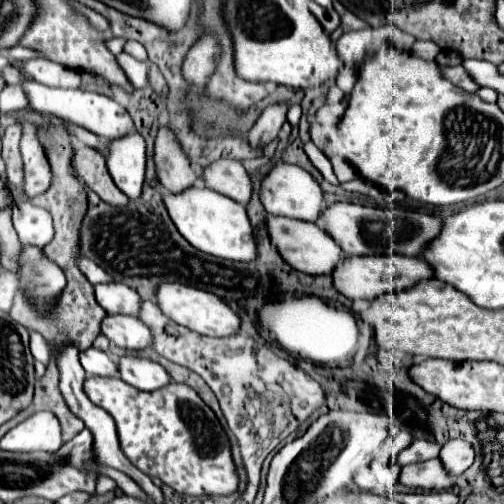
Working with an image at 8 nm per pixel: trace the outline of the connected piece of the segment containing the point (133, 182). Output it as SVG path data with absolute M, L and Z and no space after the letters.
M134 130L124 138L110 142L106 168L114 184L128 196L140 198L144 184L144 166L146 166L146 144L144 138Z

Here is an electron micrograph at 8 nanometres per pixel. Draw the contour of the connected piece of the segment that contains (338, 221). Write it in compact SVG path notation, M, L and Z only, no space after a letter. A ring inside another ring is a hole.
M334 202L320 212L322 228L344 250L346 256L368 254L402 254L420 256L424 246L440 234L442 220L412 210L386 210L378 206L362 206L352 202Z

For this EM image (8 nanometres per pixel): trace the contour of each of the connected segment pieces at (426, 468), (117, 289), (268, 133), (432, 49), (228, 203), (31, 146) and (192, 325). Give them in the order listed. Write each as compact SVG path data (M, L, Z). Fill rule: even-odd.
M430 458L404 466L400 482L408 488L418 490L450 490L454 486L454 478L444 470L440 458Z
M106 282L100 286L94 286L94 294L96 294L98 304L108 314L136 316L140 310L140 296L136 294L136 290L120 282Z
M286 102L266 106L264 112L254 122L254 126L250 128L248 142L252 146L262 146L264 148L270 140L274 140L278 136L280 128L282 128L282 124L286 122L286 110L288 110Z
M416 40L412 46L412 54L426 58L426 60L434 60L438 52L440 52L440 48L432 40Z
M196 188L184 190L184 194L162 194L166 210L176 224L178 232L200 252L212 254L224 260L238 260L250 262L256 258L256 242L252 238L252 226L246 216L246 208L228 196L218 194L210 188Z
M22 122L22 140L20 152L24 162L24 190L26 194L38 196L48 190L52 184L52 170L44 154L44 146L38 140L38 130L30 122Z
M162 282L158 288L156 288L156 296L154 296L158 308L168 316L172 318L172 322L180 324L180 326L186 326L198 334L204 334L204 336L216 336L216 338L222 338L222 336L230 336L234 332L240 330L240 318L212 292L206 292L206 290L200 290L200 288L192 288L192 286L184 286L184 284L170 284L170 282Z

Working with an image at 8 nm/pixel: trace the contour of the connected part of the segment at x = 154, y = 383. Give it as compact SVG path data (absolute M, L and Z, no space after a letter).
M122 356L118 364L120 364L120 378L138 390L150 392L170 384L168 372L152 360L138 356Z

